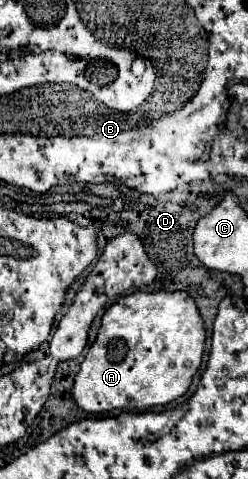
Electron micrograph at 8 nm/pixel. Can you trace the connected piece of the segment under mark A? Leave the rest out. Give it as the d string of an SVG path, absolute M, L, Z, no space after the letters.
M135 291L117 299L103 315L95 343L89 347L71 395L87 413L113 409L149 409L183 397L199 371L205 327L187 293Z

